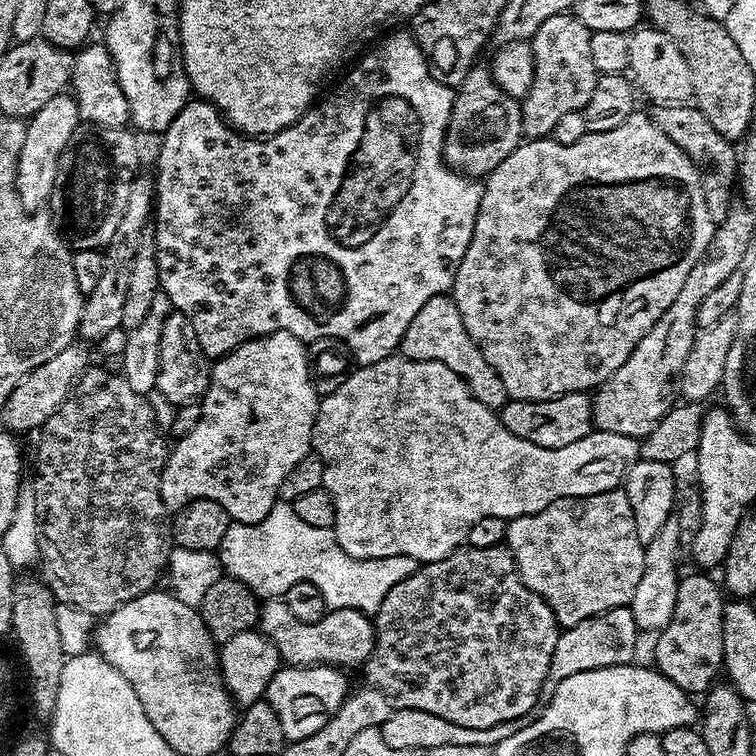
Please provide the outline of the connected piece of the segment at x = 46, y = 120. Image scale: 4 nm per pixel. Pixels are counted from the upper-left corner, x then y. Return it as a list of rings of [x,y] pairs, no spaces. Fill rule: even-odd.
[[[71,94],[50,98],[50,102],[46,102],[46,106],[42,106],[42,110],[38,110],[27,121],[26,142],[22,142],[22,154],[16,167],[16,193],[24,208],[40,210],[49,201],[56,181],[56,163],[60,160],[60,151],[68,145],[80,123],[76,97]]]

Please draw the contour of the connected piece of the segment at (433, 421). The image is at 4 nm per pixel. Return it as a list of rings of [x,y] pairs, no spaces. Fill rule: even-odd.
[[[393,354],[382,358],[382,362],[366,364],[349,371],[348,375],[344,377],[344,381],[319,401],[312,431],[311,451],[320,456],[324,463],[323,488],[328,491],[330,498],[334,498],[336,540],[342,546],[342,550],[346,550],[346,554],[350,554],[350,558],[385,560],[395,556],[405,556],[429,564],[435,560],[446,558],[451,552],[455,552],[457,548],[461,547],[467,541],[470,526],[474,526],[474,522],[479,522],[481,518],[493,516],[510,521],[515,516],[534,514],[538,510],[550,506],[550,502],[558,502],[567,496],[589,496],[590,494],[609,492],[611,488],[620,488],[623,485],[624,476],[628,472],[628,467],[639,459],[639,443],[639,439],[626,434],[610,434],[593,430],[586,438],[578,438],[578,442],[570,442],[570,446],[562,446],[561,448],[534,446],[534,442],[526,442],[522,438],[510,434],[510,430],[506,430],[506,426],[502,426],[499,415],[493,409],[482,406],[482,402],[475,400],[464,384],[464,379],[458,374],[454,374],[454,370],[450,370],[450,366],[442,366],[442,362],[408,360],[405,356]]]

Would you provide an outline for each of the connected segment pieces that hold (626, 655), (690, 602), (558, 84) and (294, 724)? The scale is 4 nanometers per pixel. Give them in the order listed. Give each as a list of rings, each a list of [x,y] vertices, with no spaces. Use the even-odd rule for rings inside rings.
[[[628,606],[591,616],[572,628],[564,628],[558,638],[558,646],[554,646],[554,658],[550,658],[548,684],[561,684],[566,678],[570,678],[570,674],[582,674],[586,670],[633,663],[636,636],[638,637],[638,629],[632,609]]]
[[[696,570],[693,576],[681,575],[678,586],[678,602],[674,602],[674,618],[655,637],[655,667],[674,686],[682,686],[689,694],[707,693],[717,683],[724,667],[722,646],[722,622],[724,621],[725,593],[721,585],[711,580],[711,575]]]
[[[559,12],[554,18],[546,18],[531,36],[532,85],[520,105],[525,137],[547,137],[554,132],[561,117],[571,111],[583,112],[586,102],[590,102],[598,79],[594,58],[590,55],[592,34],[575,14]]]
[[[315,664],[309,668],[282,666],[277,670],[268,687],[266,699],[270,706],[274,706],[278,722],[282,722],[285,741],[310,738],[310,734],[318,734],[318,730],[330,722],[350,694],[350,683],[344,676],[347,675],[341,669],[331,668],[328,664]]]

